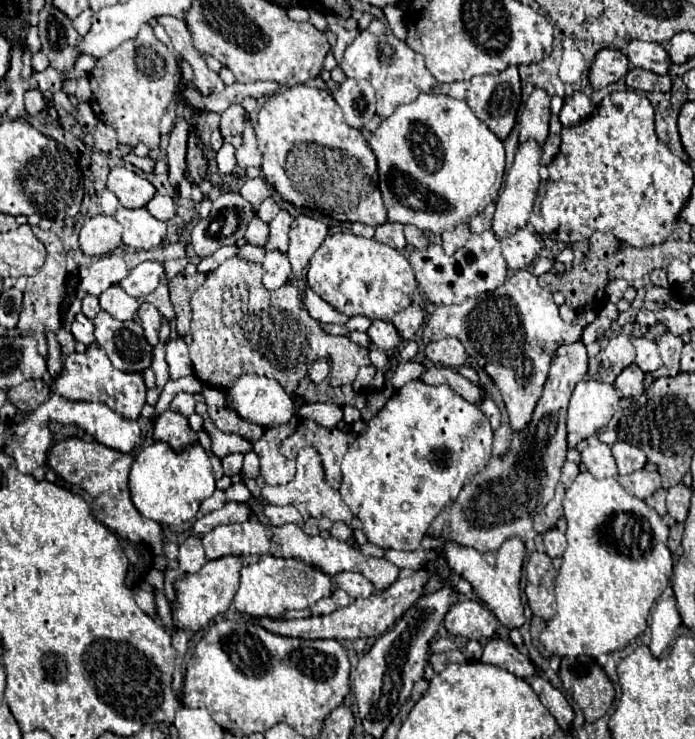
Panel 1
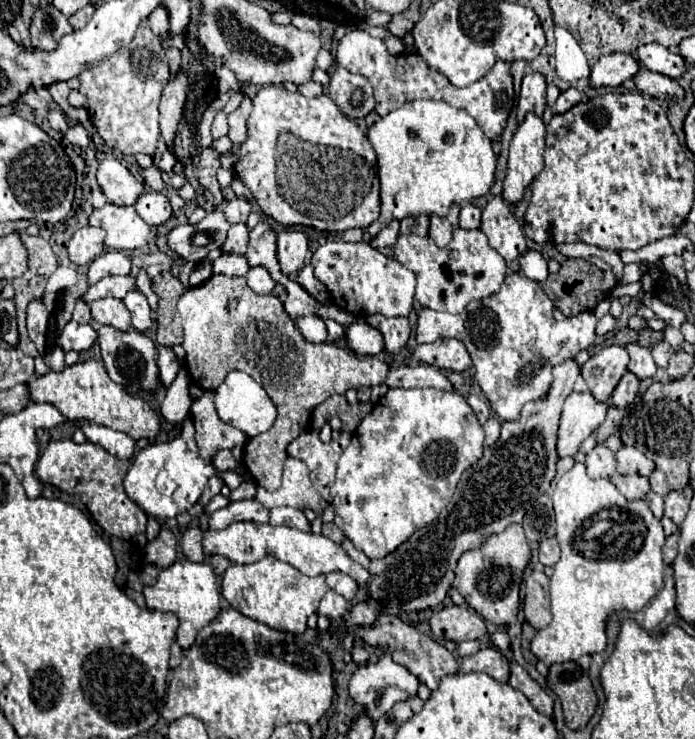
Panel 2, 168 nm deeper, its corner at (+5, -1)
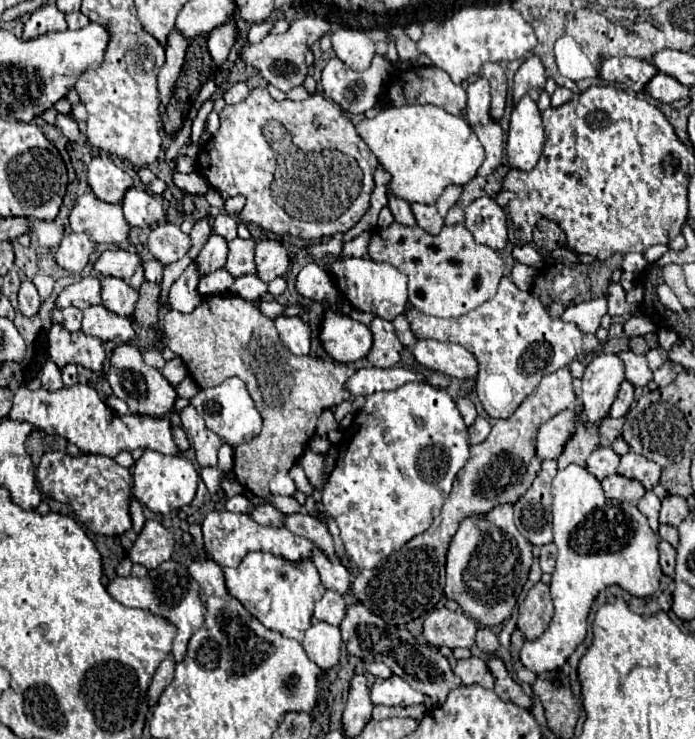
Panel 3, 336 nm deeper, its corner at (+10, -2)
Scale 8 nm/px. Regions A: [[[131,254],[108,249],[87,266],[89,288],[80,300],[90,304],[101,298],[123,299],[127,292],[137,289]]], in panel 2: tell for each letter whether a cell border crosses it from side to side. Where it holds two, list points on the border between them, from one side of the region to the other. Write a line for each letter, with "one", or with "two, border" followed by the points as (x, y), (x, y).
A: two, border (133, 272), (126, 275), (107, 275), (90, 285)

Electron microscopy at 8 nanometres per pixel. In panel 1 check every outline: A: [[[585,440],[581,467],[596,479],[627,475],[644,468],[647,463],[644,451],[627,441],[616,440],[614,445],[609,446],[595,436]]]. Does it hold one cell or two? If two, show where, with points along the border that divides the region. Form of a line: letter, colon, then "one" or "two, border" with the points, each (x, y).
A: two, border (611, 446), (610, 452), (619, 474)

